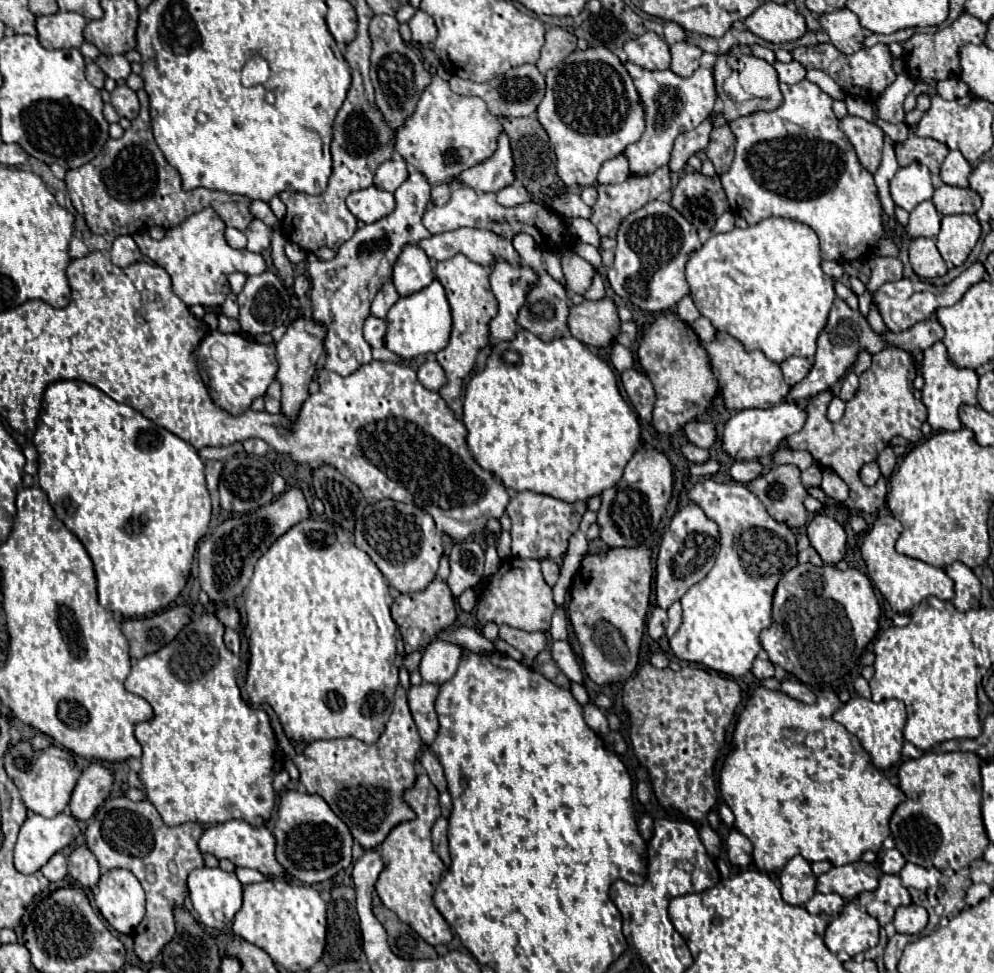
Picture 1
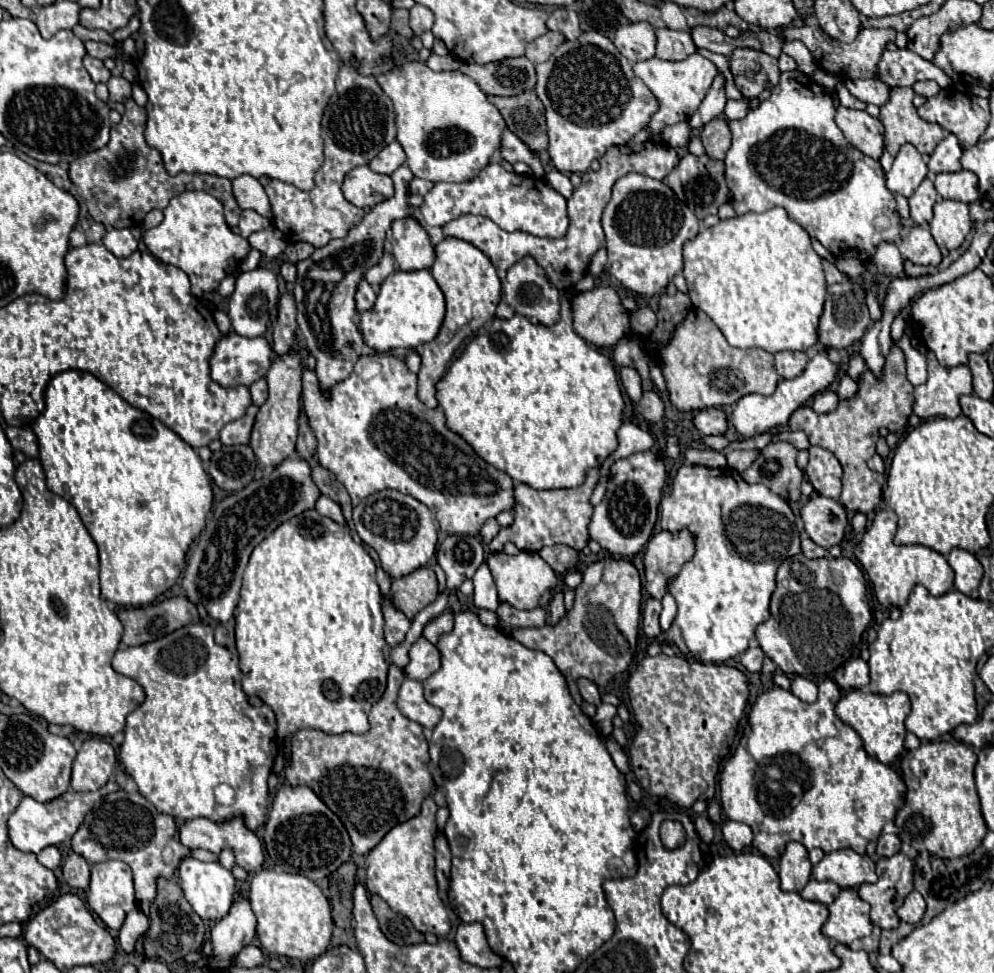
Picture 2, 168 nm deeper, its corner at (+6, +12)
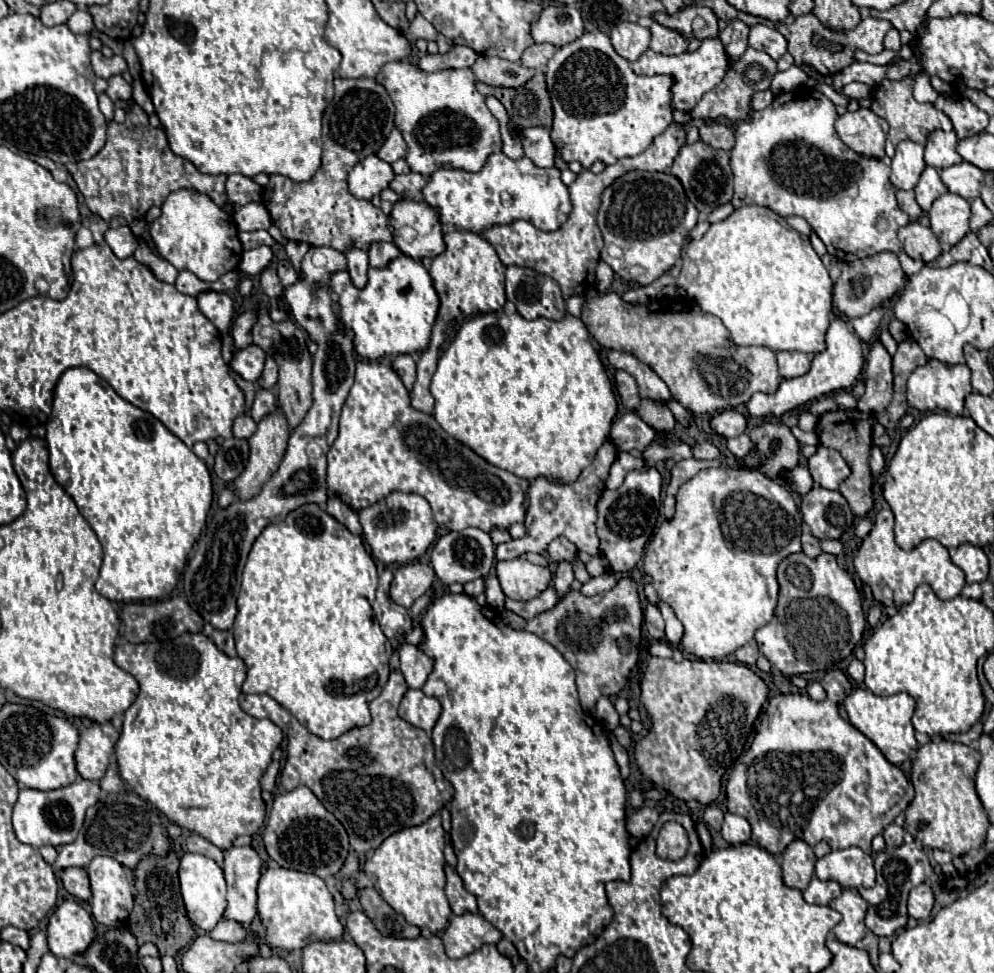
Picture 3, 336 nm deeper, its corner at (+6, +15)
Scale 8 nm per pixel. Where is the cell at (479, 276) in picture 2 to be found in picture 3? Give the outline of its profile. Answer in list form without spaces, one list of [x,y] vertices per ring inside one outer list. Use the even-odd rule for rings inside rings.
[[[456,230],[444,236],[446,240],[446,250],[432,260],[430,266],[430,276],[434,280],[436,294],[440,298],[440,308],[438,316],[432,328],[432,340],[428,350],[420,356],[418,360],[418,378],[414,382],[414,388],[410,392],[410,404],[412,408],[432,414],[434,410],[434,398],[430,396],[430,380],[438,362],[438,348],[444,342],[446,328],[454,322],[462,322],[470,316],[478,314],[488,314],[488,312],[498,312],[502,310],[506,296],[504,296],[504,272],[506,266],[500,262],[494,246],[480,234],[470,232],[470,230]]]

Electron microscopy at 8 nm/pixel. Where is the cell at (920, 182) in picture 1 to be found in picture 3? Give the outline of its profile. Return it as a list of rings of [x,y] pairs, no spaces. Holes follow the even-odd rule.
[[[902,140],[892,158],[890,182],[900,190],[912,190],[924,168],[924,146],[912,140]]]

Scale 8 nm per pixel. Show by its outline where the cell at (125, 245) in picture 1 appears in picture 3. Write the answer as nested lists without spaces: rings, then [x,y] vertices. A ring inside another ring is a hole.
[[[120,226],[120,228],[110,228],[104,234],[104,240],[108,242],[108,246],[112,248],[112,252],[118,258],[128,258],[134,254],[134,250],[138,248],[138,240],[132,234],[132,230],[128,226]]]

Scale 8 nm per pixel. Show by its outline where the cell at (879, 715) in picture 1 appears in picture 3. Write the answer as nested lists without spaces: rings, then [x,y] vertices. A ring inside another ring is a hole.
[[[854,690],[850,696],[846,696],[844,700],[846,712],[848,712],[848,722],[860,730],[868,740],[872,740],[880,752],[886,756],[886,760],[890,764],[900,766],[912,750],[918,748],[918,742],[914,738],[914,726],[912,726],[912,714],[914,714],[914,700],[910,694],[906,692],[898,692],[894,696],[876,696],[870,690]]]

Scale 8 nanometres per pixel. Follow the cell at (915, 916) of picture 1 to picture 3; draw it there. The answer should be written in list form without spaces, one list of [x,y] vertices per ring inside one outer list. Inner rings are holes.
[[[920,884],[912,888],[910,898],[908,898],[908,914],[916,920],[926,920],[930,918],[934,906],[934,892],[928,884]]]

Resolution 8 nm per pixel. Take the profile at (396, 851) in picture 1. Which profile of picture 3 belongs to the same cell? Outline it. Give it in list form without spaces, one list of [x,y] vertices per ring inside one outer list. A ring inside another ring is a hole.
[[[434,814],[428,822],[404,828],[388,836],[364,864],[364,874],[378,890],[378,894],[410,924],[422,928],[426,926],[432,934],[442,932],[448,924],[452,908],[446,900],[446,872],[444,872],[444,828],[440,824],[440,814]]]

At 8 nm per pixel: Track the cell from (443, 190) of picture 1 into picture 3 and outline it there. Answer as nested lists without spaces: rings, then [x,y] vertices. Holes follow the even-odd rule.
[[[410,172],[410,174],[400,174],[400,176],[396,176],[396,178],[390,182],[388,188],[394,190],[396,194],[400,194],[402,198],[416,198],[416,196],[422,192],[424,184],[426,184],[426,180],[424,180],[420,174]]]

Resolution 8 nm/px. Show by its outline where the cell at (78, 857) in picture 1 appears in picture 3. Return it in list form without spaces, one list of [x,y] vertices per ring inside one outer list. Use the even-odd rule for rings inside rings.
[[[66,868],[62,872],[62,884],[78,900],[88,902],[92,896],[90,894],[90,880],[88,880],[88,874],[84,868]]]

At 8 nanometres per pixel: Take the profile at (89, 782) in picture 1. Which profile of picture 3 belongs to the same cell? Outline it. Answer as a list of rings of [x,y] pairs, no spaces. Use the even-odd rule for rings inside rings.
[[[94,722],[86,732],[82,732],[76,748],[76,768],[82,778],[100,780],[104,776],[118,736],[120,734],[112,722]]]

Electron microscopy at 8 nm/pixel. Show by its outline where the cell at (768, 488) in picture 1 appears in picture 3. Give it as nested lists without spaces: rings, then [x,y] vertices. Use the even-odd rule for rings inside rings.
[[[762,420],[748,434],[756,442],[758,452],[754,456],[746,456],[746,466],[758,468],[770,478],[780,478],[786,470],[798,466],[800,444],[788,426]]]

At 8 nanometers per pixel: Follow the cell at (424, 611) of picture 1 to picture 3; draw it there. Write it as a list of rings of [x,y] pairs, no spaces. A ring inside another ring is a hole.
[[[410,562],[398,566],[398,570],[394,572],[394,580],[390,584],[390,598],[396,604],[410,608],[416,598],[420,598],[432,588],[432,582],[434,582],[434,570],[428,564]]]

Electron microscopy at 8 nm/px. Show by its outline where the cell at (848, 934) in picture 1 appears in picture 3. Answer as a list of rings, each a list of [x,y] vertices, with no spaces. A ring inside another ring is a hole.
[[[844,890],[842,896],[830,902],[830,906],[842,914],[842,922],[834,926],[834,934],[840,942],[854,946],[866,936],[868,928],[864,924],[864,914],[868,904],[856,890]]]

